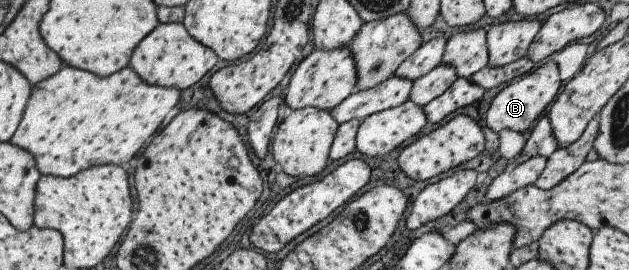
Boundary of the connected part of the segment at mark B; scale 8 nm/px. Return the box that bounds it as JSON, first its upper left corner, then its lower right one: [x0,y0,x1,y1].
[487,61,562,133]

